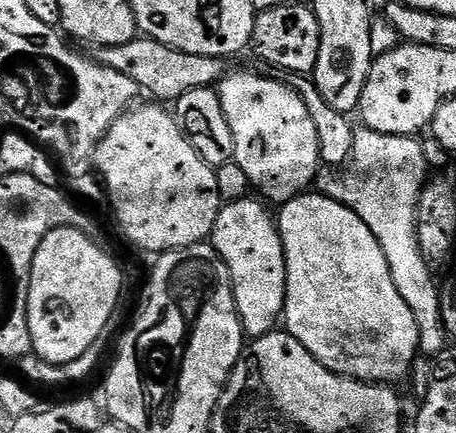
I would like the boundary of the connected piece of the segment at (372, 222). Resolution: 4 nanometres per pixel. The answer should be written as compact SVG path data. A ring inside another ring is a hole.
M357 127L354 128L353 154L347 167L340 171L333 167L322 168L318 172L315 182L321 195L346 205L351 211L355 211L355 215L359 215L359 219L363 219L363 223L367 223L367 227L371 231L371 235L375 235L379 247L383 247L383 255L387 259L391 279L395 279L395 287L399 291L399 295L403 295L407 307L411 307L413 313L421 321L425 321L432 314L434 316L439 307L439 285L436 280L433 282L434 270L427 267L427 263L419 251L419 239L417 238L417 204L426 180L427 166L424 159L424 147L416 136L400 137Z

